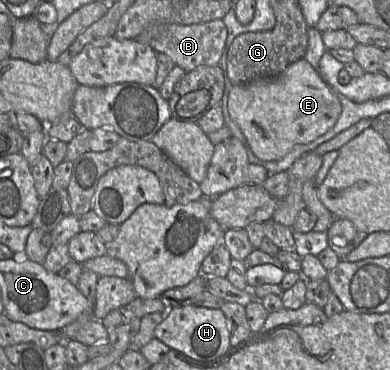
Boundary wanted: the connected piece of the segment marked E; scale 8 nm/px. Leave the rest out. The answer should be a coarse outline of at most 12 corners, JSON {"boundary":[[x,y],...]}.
{"boundary":[[305,58],[233,86],[230,118],[280,160],[335,125],[333,89]]}

